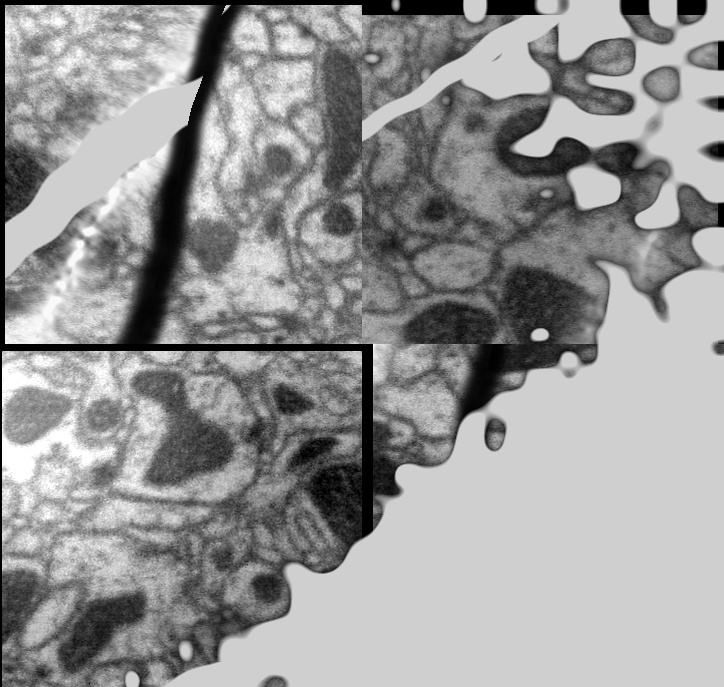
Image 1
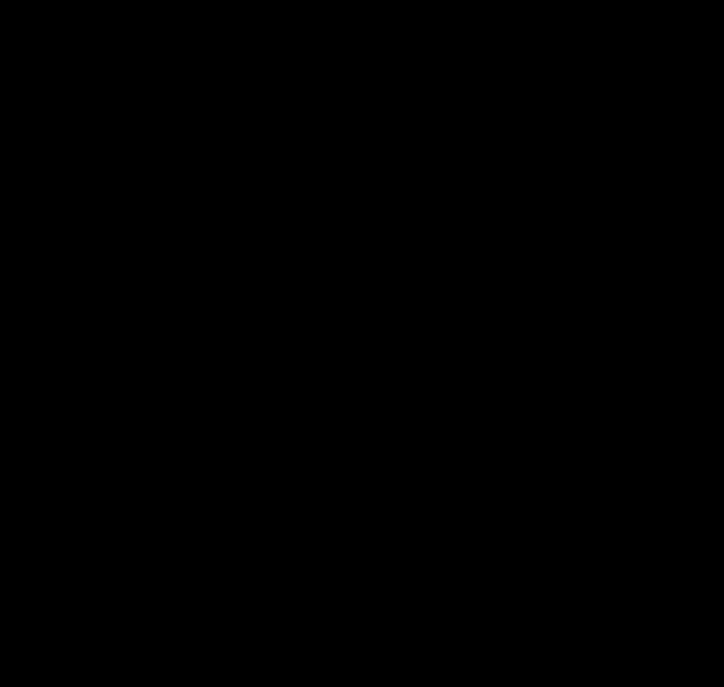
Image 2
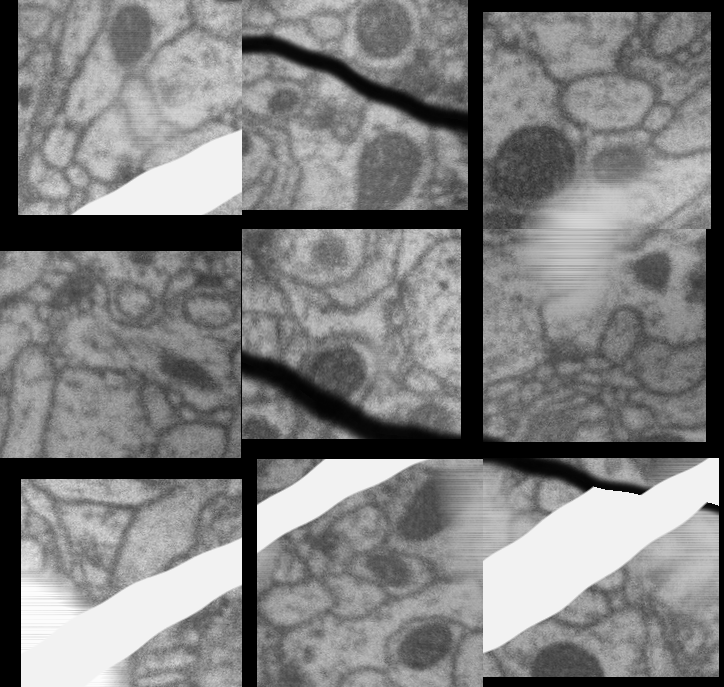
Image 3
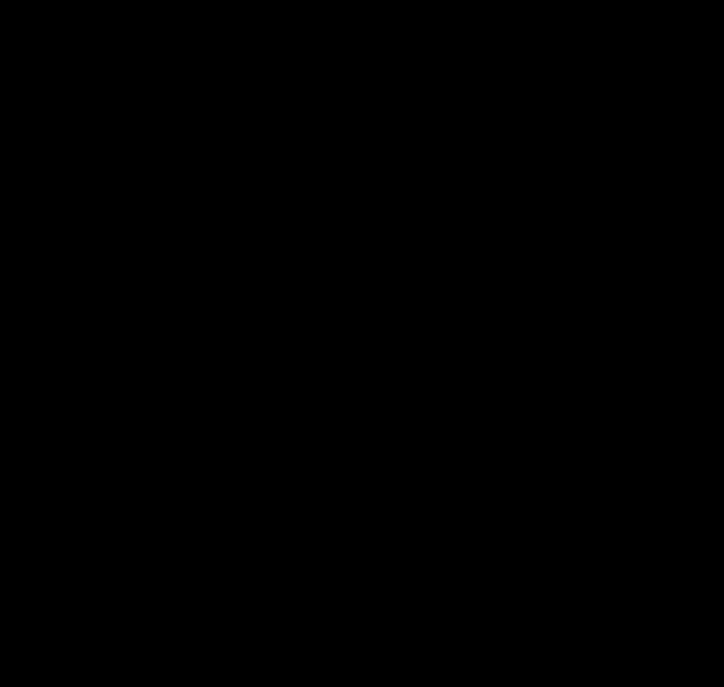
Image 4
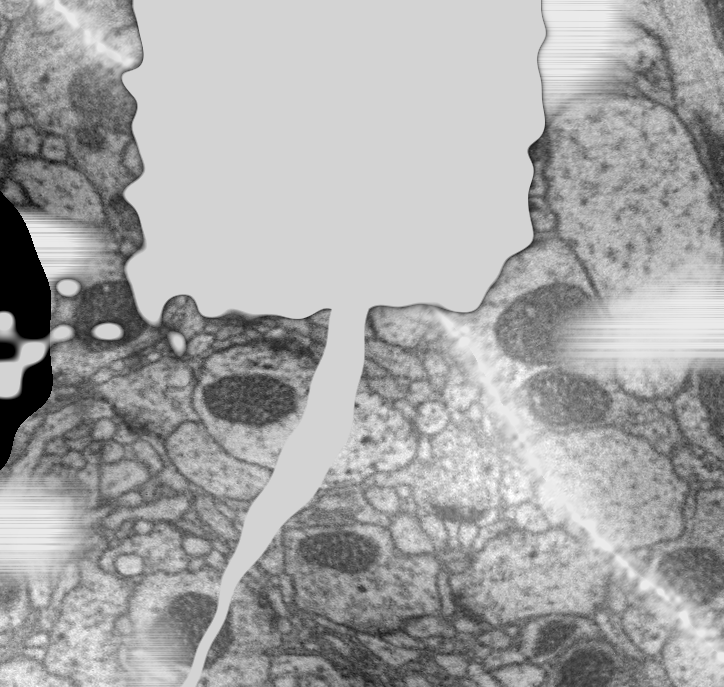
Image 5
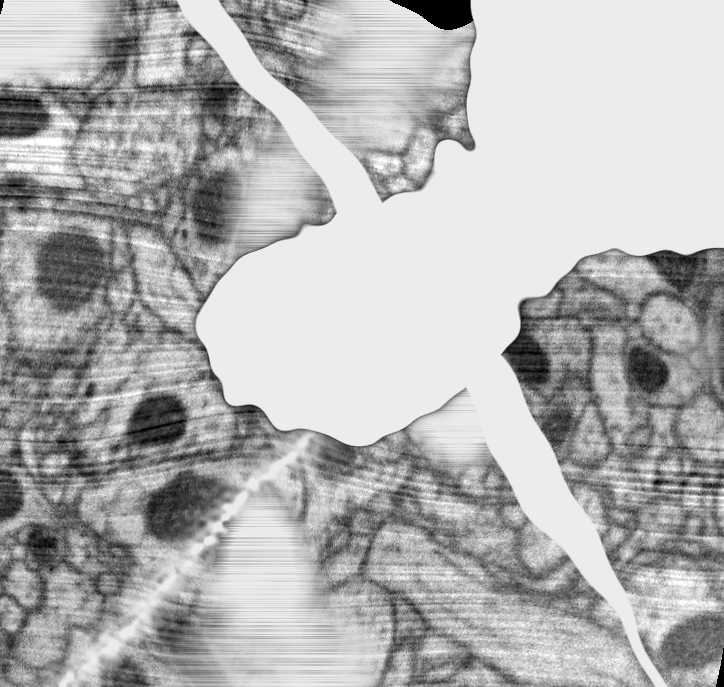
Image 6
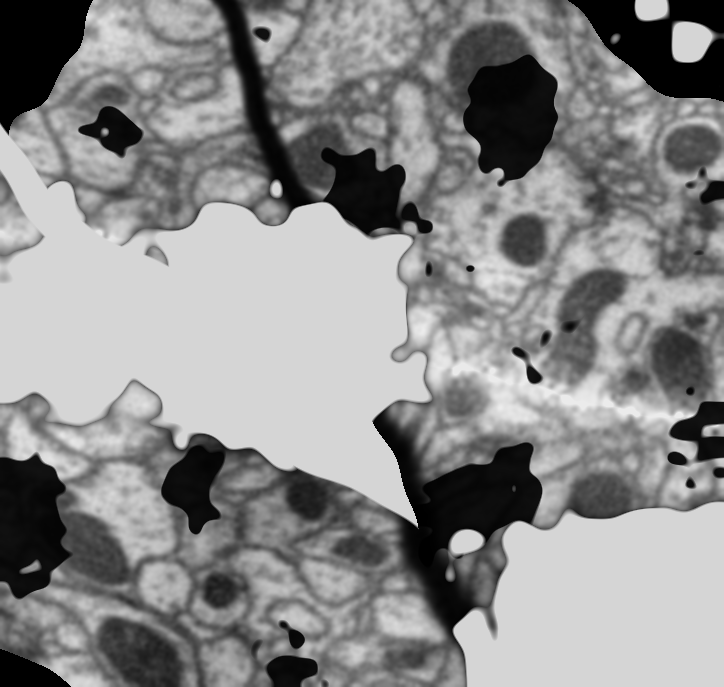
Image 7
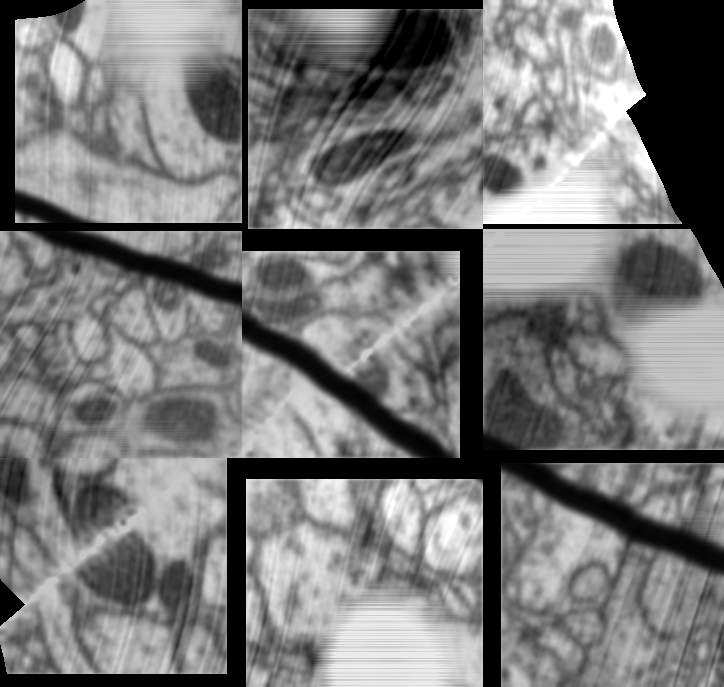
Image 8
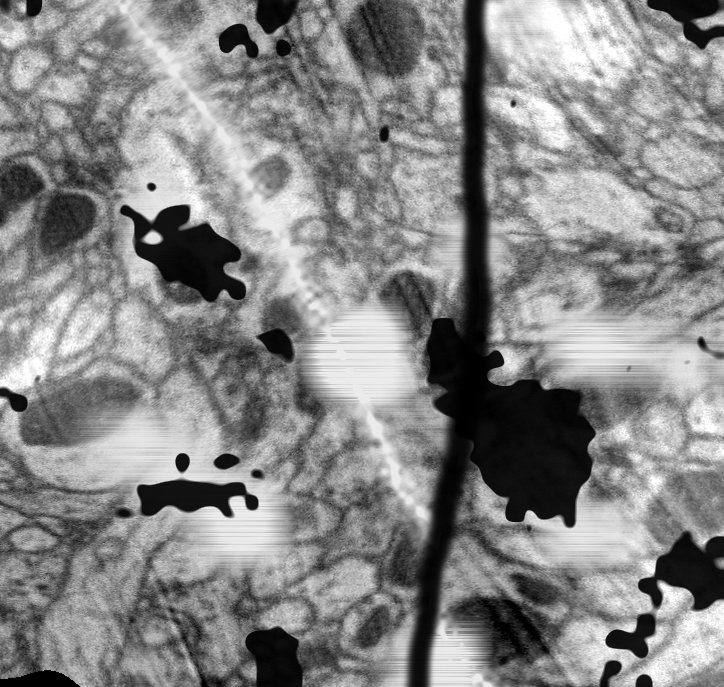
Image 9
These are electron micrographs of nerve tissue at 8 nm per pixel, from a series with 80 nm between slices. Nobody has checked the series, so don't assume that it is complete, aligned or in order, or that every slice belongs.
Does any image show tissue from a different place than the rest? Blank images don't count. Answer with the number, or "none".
5

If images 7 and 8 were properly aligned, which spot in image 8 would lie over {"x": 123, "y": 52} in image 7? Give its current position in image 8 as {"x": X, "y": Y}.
{"x": 623, "y": 653}

